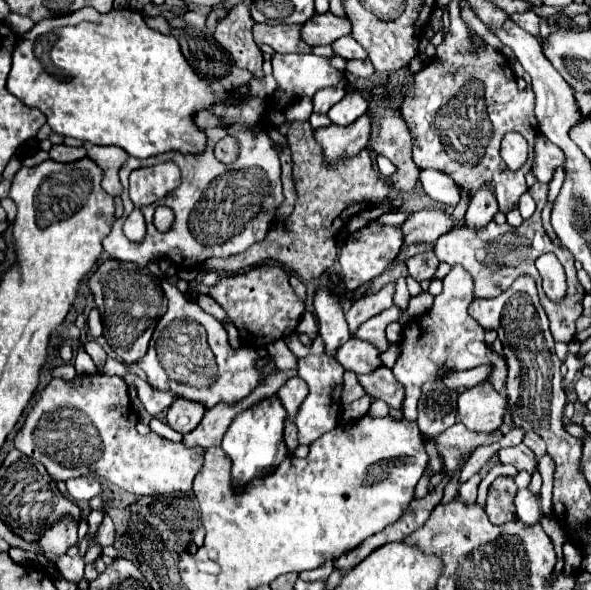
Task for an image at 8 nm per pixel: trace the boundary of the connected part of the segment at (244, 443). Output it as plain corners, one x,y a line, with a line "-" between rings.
277,396
259,402
255,408
249,408
241,412
231,428
227,430
223,438
223,452
231,458
231,486
235,492
243,492
245,486
253,478
261,478
271,474
287,456
287,448
283,442
283,422
285,422
285,408
281,408
281,402

